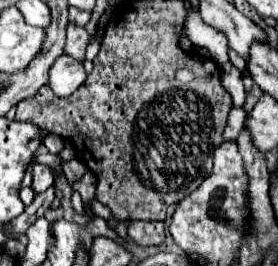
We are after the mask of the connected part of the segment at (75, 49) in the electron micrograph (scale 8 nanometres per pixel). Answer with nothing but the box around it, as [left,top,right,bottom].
[64,24,90,62]

